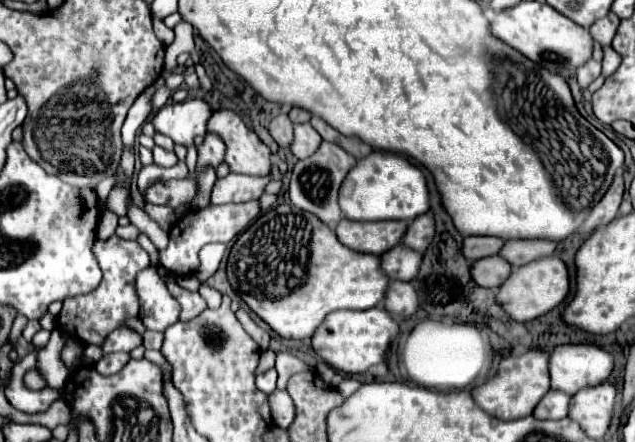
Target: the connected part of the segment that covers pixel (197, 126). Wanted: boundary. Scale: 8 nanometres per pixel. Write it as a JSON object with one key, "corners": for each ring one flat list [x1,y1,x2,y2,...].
{"corners":[[184,100,166,104,156,112,152,118,154,130,170,136,174,144,180,146,192,146,196,136,206,134,206,124,212,116,212,108,204,100]]}

